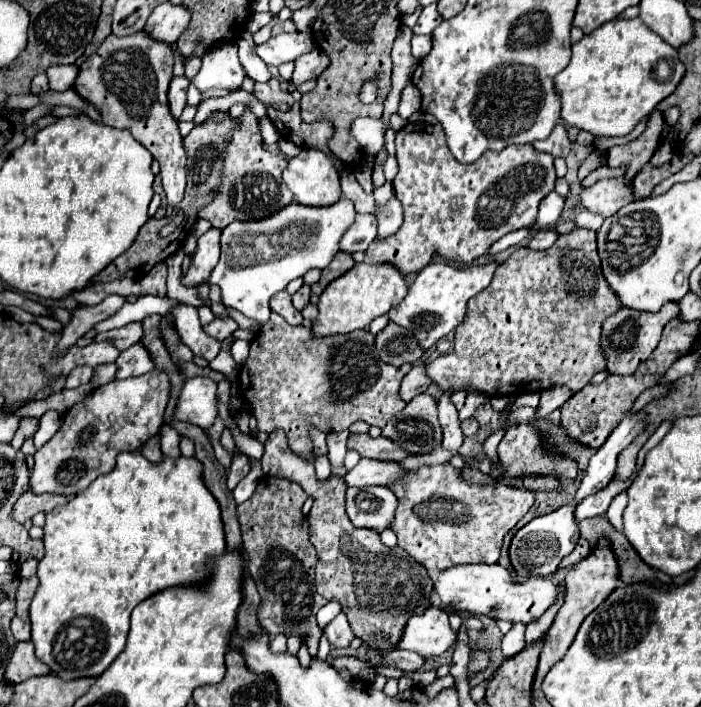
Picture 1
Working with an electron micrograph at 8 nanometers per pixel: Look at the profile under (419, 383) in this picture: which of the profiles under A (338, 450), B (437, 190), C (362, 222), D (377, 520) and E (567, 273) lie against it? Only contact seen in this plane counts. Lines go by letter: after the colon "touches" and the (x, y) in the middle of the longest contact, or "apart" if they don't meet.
A: apart
B: apart
C: apart
D: apart
E: touches (426, 373)

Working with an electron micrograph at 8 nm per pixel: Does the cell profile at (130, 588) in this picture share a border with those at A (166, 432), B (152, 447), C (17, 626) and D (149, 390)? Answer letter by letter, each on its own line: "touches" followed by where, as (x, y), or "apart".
A: touches (172, 457)
B: touches (148, 459)
C: touches (30, 629)
D: touches (106, 473)

